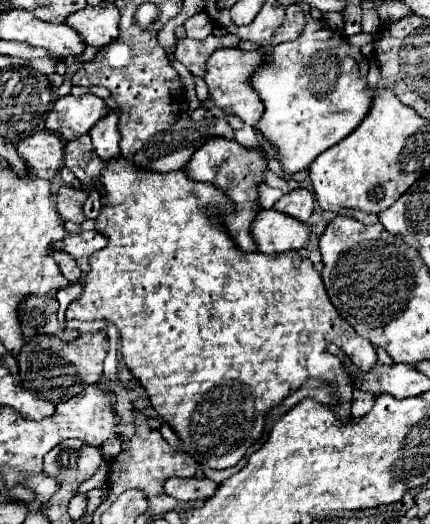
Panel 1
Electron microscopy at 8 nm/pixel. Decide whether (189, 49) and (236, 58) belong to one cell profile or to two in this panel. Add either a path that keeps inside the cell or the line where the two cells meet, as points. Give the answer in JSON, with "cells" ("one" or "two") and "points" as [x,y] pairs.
{"cells":"two","points":[[203,77],[205,73],[206,61],[208,60],[208,57],[210,57],[210,55],[216,49],[239,47]]}

